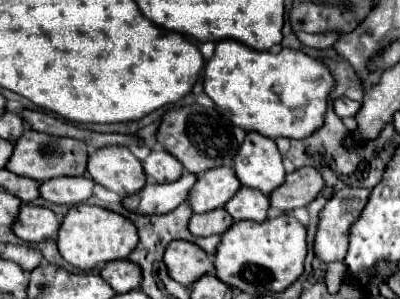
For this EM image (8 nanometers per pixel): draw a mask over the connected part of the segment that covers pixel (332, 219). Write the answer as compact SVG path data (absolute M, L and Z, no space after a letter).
M347 186L325 204L313 242L313 252L321 262L329 264L345 258L349 228L359 218L359 212L365 208L369 194L369 188Z

